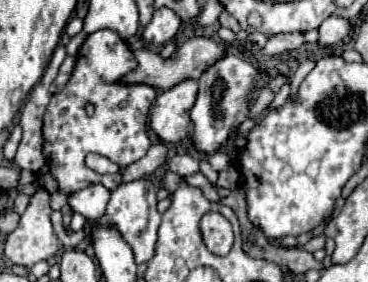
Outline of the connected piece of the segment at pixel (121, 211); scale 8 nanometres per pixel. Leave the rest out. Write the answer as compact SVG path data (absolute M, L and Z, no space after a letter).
M133 180L133 182L121 182L113 192L111 200L107 204L107 214L101 220L103 224L115 224L123 238L129 242L135 264L149 262L155 254L155 242L157 242L157 228L161 224L161 214L157 212L157 188L151 180Z

